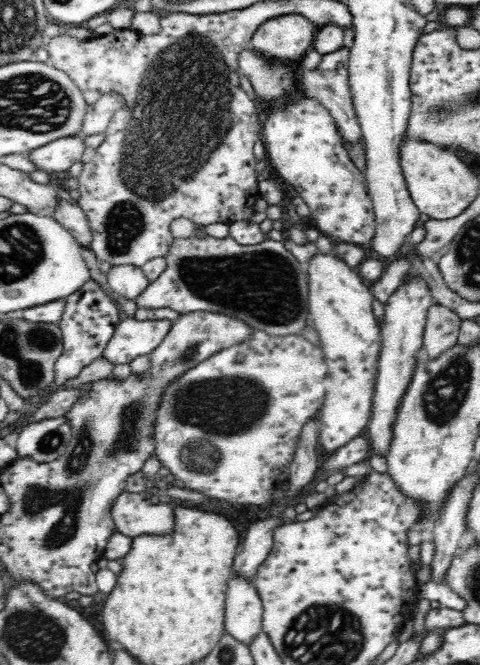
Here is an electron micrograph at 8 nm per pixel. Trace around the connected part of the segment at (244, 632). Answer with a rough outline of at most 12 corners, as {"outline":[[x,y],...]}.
{"outline":[[231,576],[224,631],[248,646],[263,632],[254,582]]}

